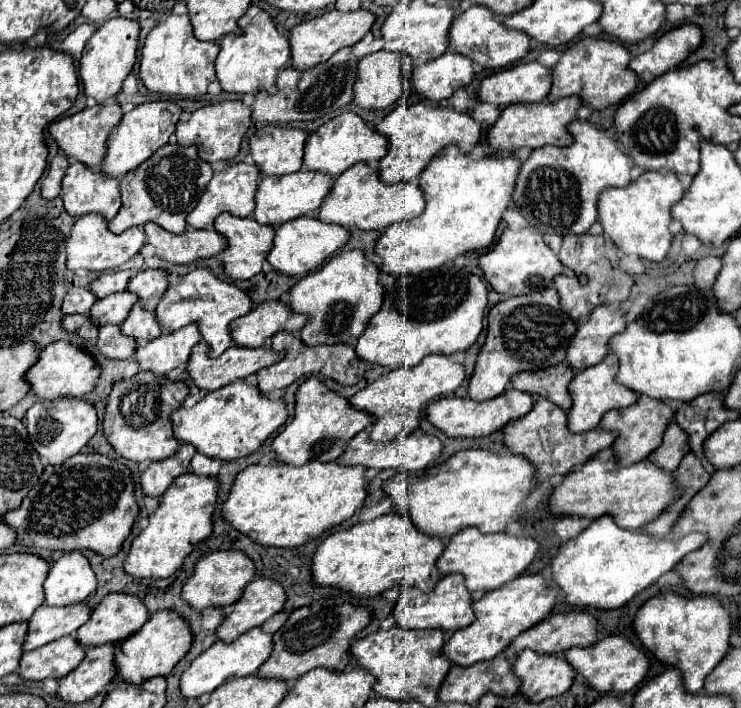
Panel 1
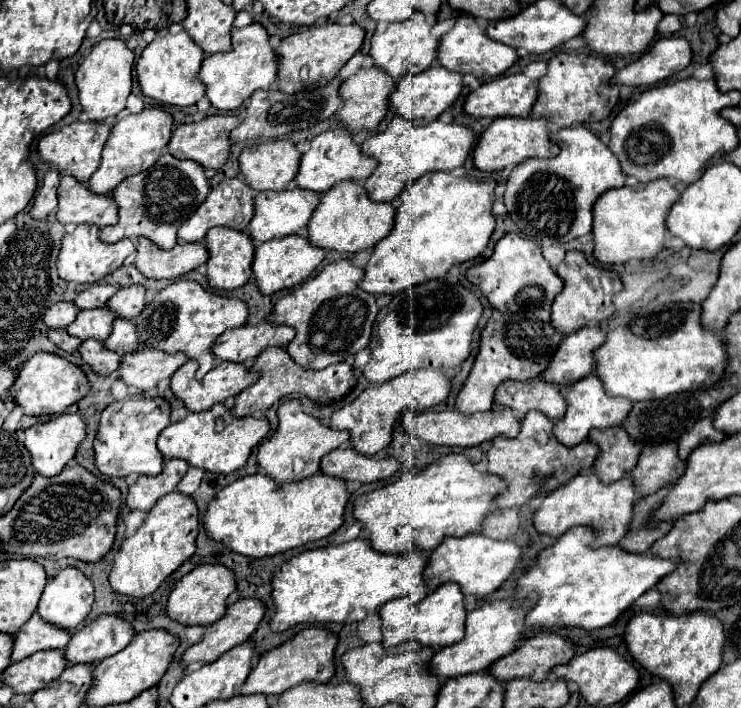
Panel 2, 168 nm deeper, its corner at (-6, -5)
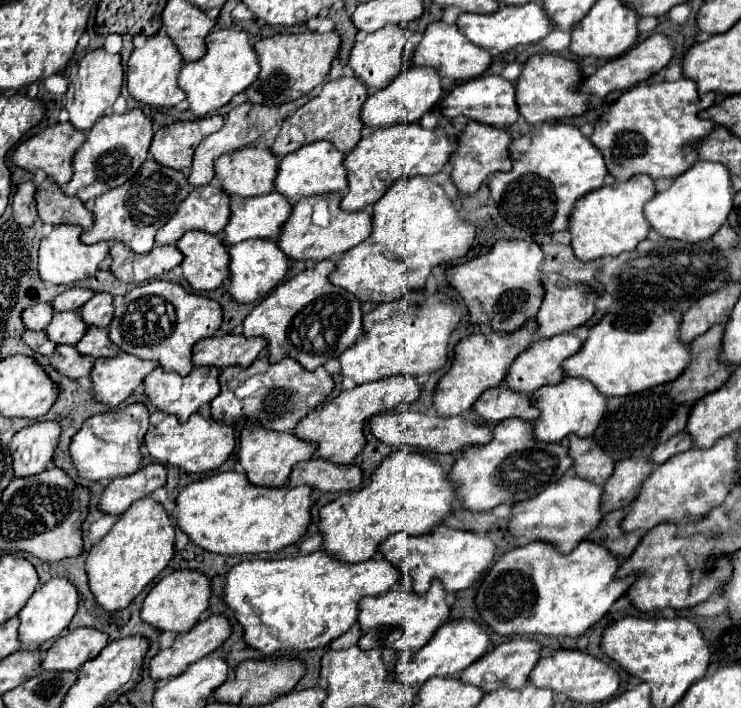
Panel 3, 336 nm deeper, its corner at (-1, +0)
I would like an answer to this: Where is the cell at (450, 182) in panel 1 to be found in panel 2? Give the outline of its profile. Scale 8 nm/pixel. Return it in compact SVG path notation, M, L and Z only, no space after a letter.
M427 172L425 176L411 182L401 194L403 202L397 210L395 228L373 248L369 264L365 266L365 278L359 286L371 294L395 294L415 284L443 278L453 264L461 264L479 256L487 248L495 228L495 216L491 212L491 206L495 202L493 190L493 178L477 180L467 176L453 176L451 172Z

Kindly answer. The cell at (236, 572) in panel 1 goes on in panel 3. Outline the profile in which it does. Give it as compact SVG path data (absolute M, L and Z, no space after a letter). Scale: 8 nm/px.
M174 571L162 581L158 581L150 593L144 599L144 605L140 609L140 619L158 631L172 631L176 635L182 635L192 629L192 625L198 623L198 617L208 609L210 599L210 581L200 571Z

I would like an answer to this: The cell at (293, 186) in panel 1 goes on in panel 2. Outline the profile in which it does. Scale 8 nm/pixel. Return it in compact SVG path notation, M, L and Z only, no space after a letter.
M289 188L285 192L259 192L255 196L255 216L249 222L247 232L259 242L303 232L309 216L313 214L313 208L317 208L317 200L317 192L301 192L301 188Z

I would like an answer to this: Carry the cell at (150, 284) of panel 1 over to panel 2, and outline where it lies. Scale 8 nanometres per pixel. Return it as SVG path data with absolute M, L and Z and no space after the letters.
M133 284L133 286L125 286L121 288L113 300L109 300L109 308L113 308L117 312L117 316L121 318L135 318L137 312L141 312L141 308L145 308L147 304L147 288Z

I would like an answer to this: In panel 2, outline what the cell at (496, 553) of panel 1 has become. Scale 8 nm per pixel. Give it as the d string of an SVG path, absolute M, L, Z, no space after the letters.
M475 532L461 538L445 538L441 546L437 546L431 552L423 578L431 590L451 580L461 586L463 594L475 594L483 598L493 594L505 580L509 580L513 572L517 570L517 566L521 564L521 560L523 560L523 552L521 552L521 546L517 546L515 542L511 540L499 542Z

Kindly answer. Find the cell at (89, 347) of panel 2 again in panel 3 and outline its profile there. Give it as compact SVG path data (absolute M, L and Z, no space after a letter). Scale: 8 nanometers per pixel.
M58 345L50 359L50 365L52 365L52 369L60 371L64 377L80 379L80 377L90 375L92 359L78 355L74 345Z

